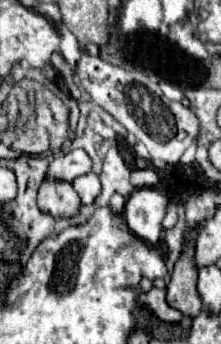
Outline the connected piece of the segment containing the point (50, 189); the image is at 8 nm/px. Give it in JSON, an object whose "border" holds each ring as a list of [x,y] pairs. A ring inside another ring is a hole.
{"border":[[[46,177],[38,189],[38,207],[54,217],[70,217],[80,209],[80,197],[68,181]]]}

